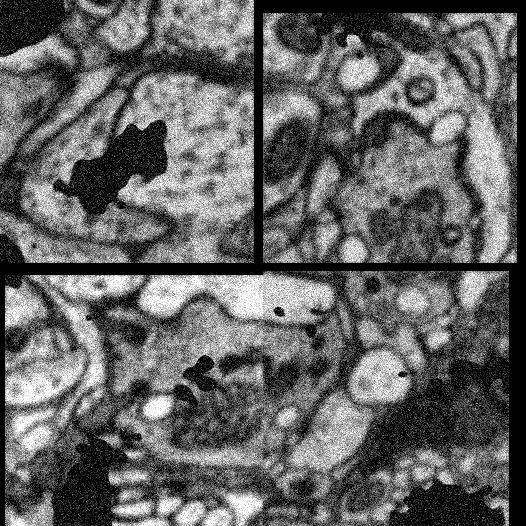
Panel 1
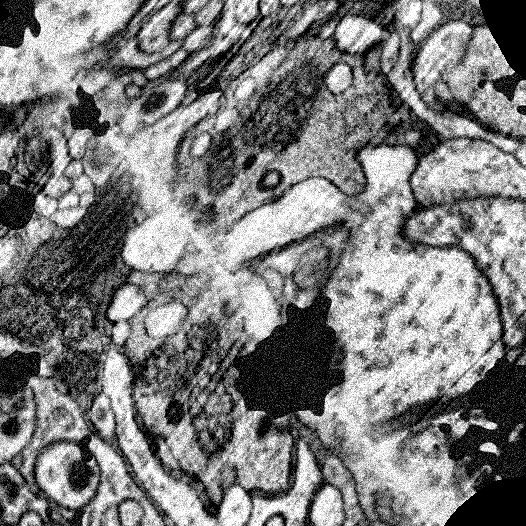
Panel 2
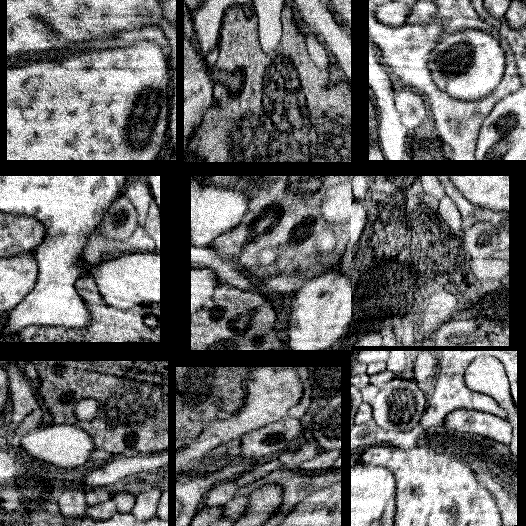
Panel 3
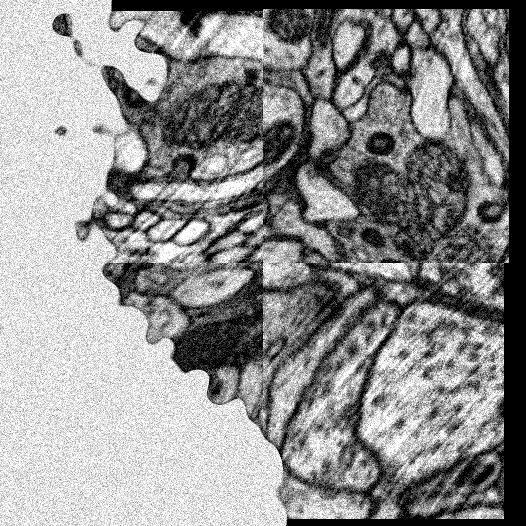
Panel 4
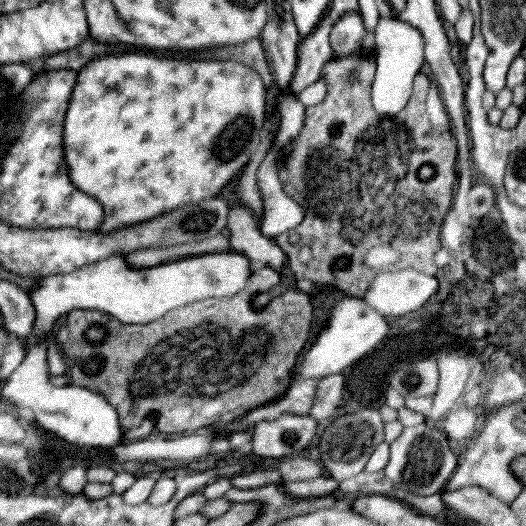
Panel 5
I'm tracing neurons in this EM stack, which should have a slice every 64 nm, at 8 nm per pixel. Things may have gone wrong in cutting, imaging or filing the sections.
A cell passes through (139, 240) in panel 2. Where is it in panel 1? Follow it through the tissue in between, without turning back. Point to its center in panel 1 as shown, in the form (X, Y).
(380, 376)

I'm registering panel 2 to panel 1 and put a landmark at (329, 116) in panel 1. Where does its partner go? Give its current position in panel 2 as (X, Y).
(332, 443)

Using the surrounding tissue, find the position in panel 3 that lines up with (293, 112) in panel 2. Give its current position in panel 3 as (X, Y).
(136, 393)

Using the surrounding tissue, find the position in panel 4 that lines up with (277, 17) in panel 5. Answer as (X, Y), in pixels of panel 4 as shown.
(318, 50)

